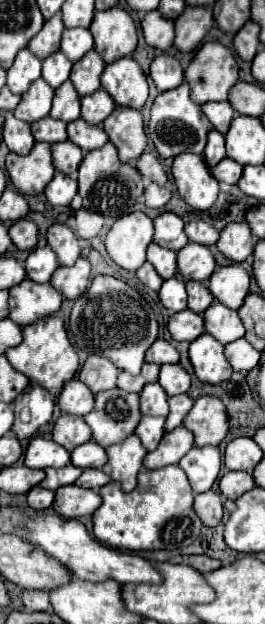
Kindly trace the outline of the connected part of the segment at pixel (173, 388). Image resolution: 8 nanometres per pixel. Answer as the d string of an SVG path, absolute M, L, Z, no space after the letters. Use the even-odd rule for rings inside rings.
M166 364L160 368L158 384L164 388L168 396L184 394L190 388L190 376L180 364Z

